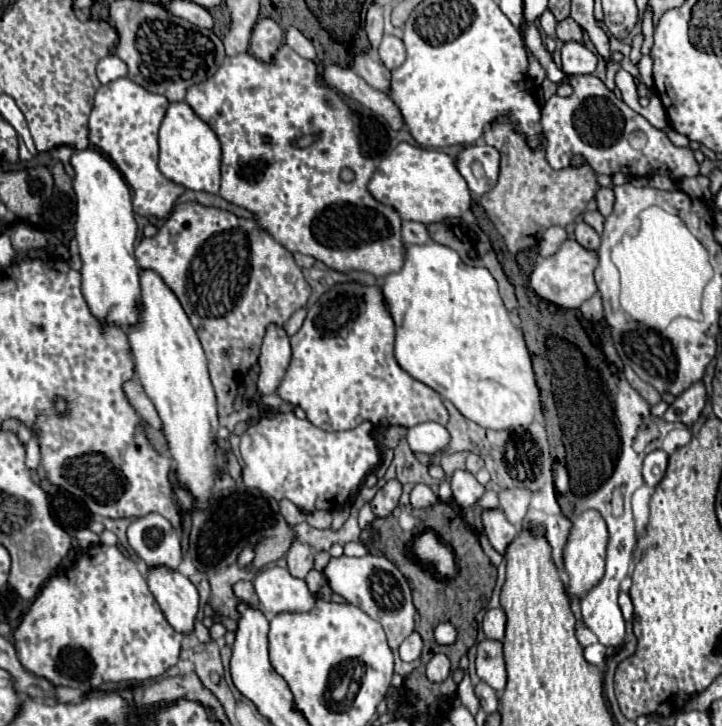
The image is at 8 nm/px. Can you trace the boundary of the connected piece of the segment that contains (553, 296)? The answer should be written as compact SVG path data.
M568 239L556 255L542 259L536 263L532 275L530 275L530 287L546 301L556 303L566 309L578 309L586 299L590 299L596 293L594 283L594 269L598 265L598 253L582 247L578 241Z

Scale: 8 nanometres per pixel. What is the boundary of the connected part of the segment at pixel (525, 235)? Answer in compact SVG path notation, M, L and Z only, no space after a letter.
M498 117L484 133L484 141L496 147L502 159L498 183L492 191L482 195L480 205L486 209L490 221L504 237L504 243L506 247L510 247L510 253L518 253L524 247L536 245L538 233L546 231L548 227L566 227L568 223L574 223L598 191L594 169L586 161L578 167L568 165L558 171L552 169L546 161L542 145L530 149L526 137L516 129L516 125L508 117Z

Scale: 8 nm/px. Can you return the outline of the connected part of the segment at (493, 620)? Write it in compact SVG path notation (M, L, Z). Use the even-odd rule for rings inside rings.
M490 609L490 611L486 611L482 625L484 625L484 633L486 633L488 639L498 639L498 641L504 639L506 615L504 615L502 609Z

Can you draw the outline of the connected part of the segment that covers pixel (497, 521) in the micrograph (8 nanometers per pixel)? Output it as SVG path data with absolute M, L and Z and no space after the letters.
M500 507L484 511L482 513L482 523L484 523L484 531L486 531L486 537L488 537L490 545L500 555L506 555L508 545L516 537L516 527L512 523L508 523L508 519L504 517L504 511Z

